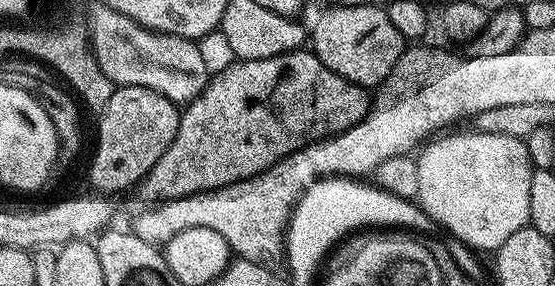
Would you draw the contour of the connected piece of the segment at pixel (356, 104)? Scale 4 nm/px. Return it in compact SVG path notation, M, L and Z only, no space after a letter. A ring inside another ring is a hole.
M302 48L292 50L286 54L279 56L271 56L267 60L247 60L246 62L235 60L223 72L212 75L205 90L198 98L194 98L181 110L181 123L175 132L175 140L163 152L163 156L159 156L159 160L145 175L140 183L139 191L146 198L146 203L160 204L170 202L176 198L183 196L191 196L192 194L201 194L204 190L218 190L221 186L229 186L233 182L242 182L251 176L255 176L259 172L263 172L267 168L271 168L279 160L283 160L287 156L291 156L291 152L299 152L304 146L310 146L313 142L322 142L324 138L333 138L336 134L342 134L347 128L351 128L355 124L359 124L359 120L363 120L369 114L371 105L371 94L366 87L356 86L354 82L343 80L343 76L339 76L335 72L331 72L331 68L327 68L317 59L316 54L308 49Z

